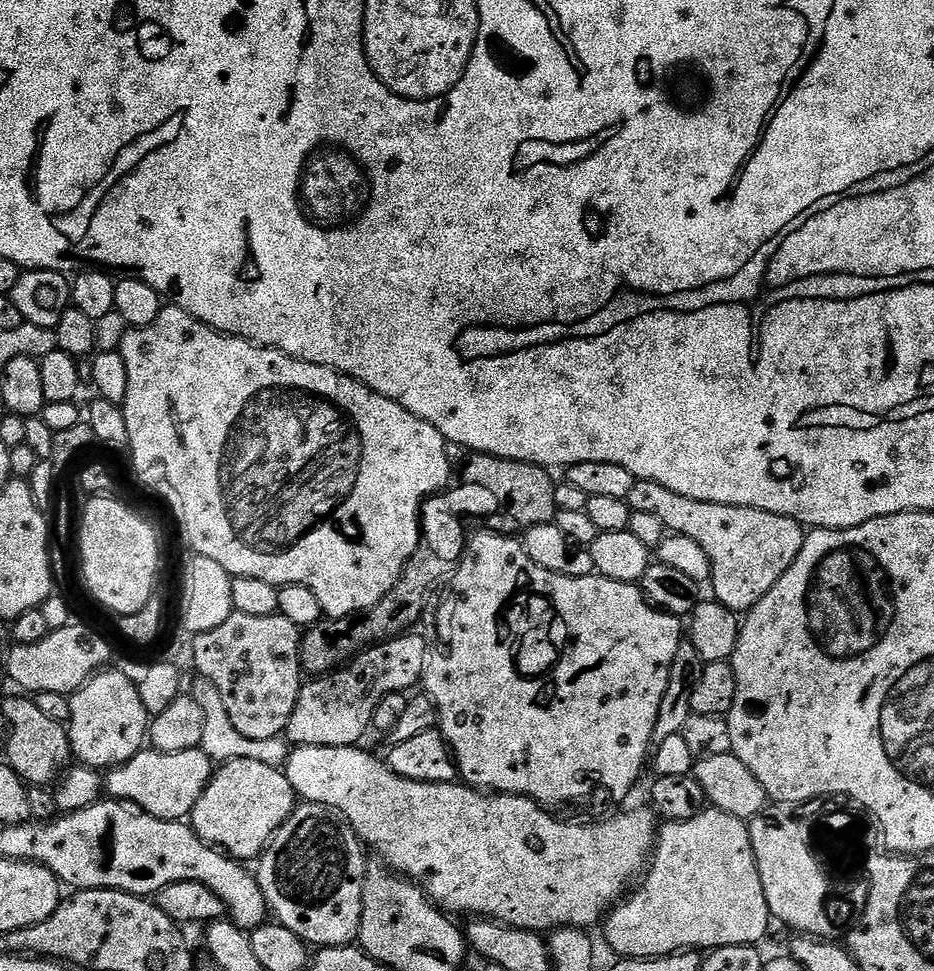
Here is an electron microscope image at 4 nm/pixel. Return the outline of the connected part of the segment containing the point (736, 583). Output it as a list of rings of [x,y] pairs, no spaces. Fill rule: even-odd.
[[[637,480],[627,501],[633,512],[655,514],[662,518],[669,533],[694,538],[694,542],[706,550],[712,571],[711,595],[716,603],[737,614],[747,614],[778,583],[782,574],[790,570],[804,545],[806,529],[794,522],[794,518],[746,506],[726,506],[682,498],[682,494],[674,494],[674,490],[666,490],[666,486],[658,482]]]

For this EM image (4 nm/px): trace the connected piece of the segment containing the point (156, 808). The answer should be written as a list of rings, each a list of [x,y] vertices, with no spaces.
[[[200,747],[181,752],[142,750],[107,773],[106,792],[111,799],[131,802],[139,811],[159,820],[184,822],[191,817],[213,775],[214,761]]]

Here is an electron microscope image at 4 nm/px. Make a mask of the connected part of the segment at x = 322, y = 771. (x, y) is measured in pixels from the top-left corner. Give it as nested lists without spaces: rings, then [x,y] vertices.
[[[299,746],[293,747],[288,753],[288,762],[286,765],[286,775],[290,786],[296,791],[297,797],[301,801],[309,804],[323,804],[325,808],[332,809],[337,816],[343,818],[347,824],[349,824],[356,832],[357,838],[360,843],[367,846],[369,849],[376,848],[376,852],[385,860],[387,867],[391,869],[393,873],[399,874],[401,877],[407,878],[412,881],[413,884],[419,884],[420,889],[428,895],[429,901],[435,904],[437,908],[443,910],[445,913],[453,914],[452,912],[469,912],[469,917],[472,918],[491,918],[499,923],[507,924],[510,928],[521,928],[527,932],[539,932],[541,934],[551,933],[558,928],[583,928],[585,930],[591,929],[591,924],[599,925],[601,921],[605,919],[606,913],[625,895],[624,887],[631,882],[635,881],[637,877],[641,875],[647,869],[650,863],[650,857],[656,846],[656,838],[658,835],[658,816],[656,812],[644,808],[632,808],[629,812],[620,812],[617,816],[612,816],[609,820],[600,820],[597,824],[559,824],[552,816],[547,816],[545,809],[541,805],[537,804],[535,800],[531,800],[528,796],[505,796],[503,794],[489,794],[479,788],[471,787],[463,782],[453,782],[450,784],[431,784],[430,782],[414,782],[413,780],[407,780],[402,778],[398,774],[394,774],[394,770],[389,768],[387,763],[383,759],[380,760],[376,756],[371,756],[368,752],[363,752],[363,747],[353,746],[351,748],[335,748],[334,746],[306,746],[301,748]]]

